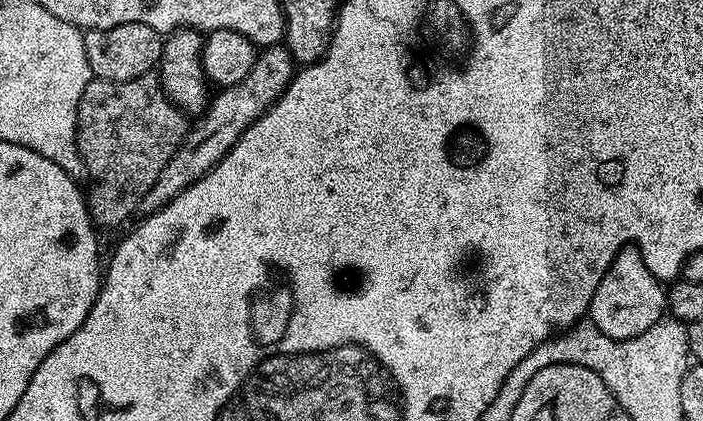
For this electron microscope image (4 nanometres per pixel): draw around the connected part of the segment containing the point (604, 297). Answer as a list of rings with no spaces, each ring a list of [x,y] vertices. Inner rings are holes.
[[[635,245],[620,249],[614,262],[607,268],[602,281],[595,288],[594,297],[588,307],[589,321],[600,333],[616,341],[637,337],[645,333],[663,319],[667,311],[667,293],[665,287],[651,274],[642,261],[641,252]]]

